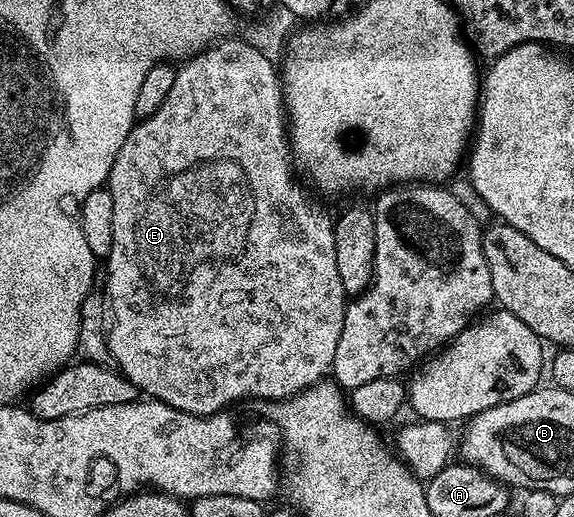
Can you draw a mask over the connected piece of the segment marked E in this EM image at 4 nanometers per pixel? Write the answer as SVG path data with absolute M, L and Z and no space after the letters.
M226 38L219 40L216 44L209 45L208 48L189 57L177 68L175 83L171 85L171 90L167 93L167 99L163 101L163 106L155 110L145 120L137 120L133 129L127 134L127 142L119 146L119 154L115 154L115 162L109 171L107 187L111 194L112 217L111 217L111 250L107 257L109 265L105 268L104 291L107 293L107 312L111 319L107 324L107 335L109 337L109 349L113 355L114 365L119 369L122 376L127 377L138 390L150 400L158 400L175 410L183 410L192 416L216 416L224 413L228 404L233 404L236 400L269 400L268 402L280 402L301 392L305 388L310 388L312 384L326 379L330 375L333 359L335 358L335 346L339 346L339 334L343 334L343 318L345 317L345 306L347 297L343 290L343 282L339 278L339 270L335 263L335 234L333 226L334 217L328 216L317 204L309 201L309 196L293 181L295 164L291 159L291 149L289 146L289 133L287 131L287 109L285 98L281 95L281 78L275 64L264 57L248 39Z

